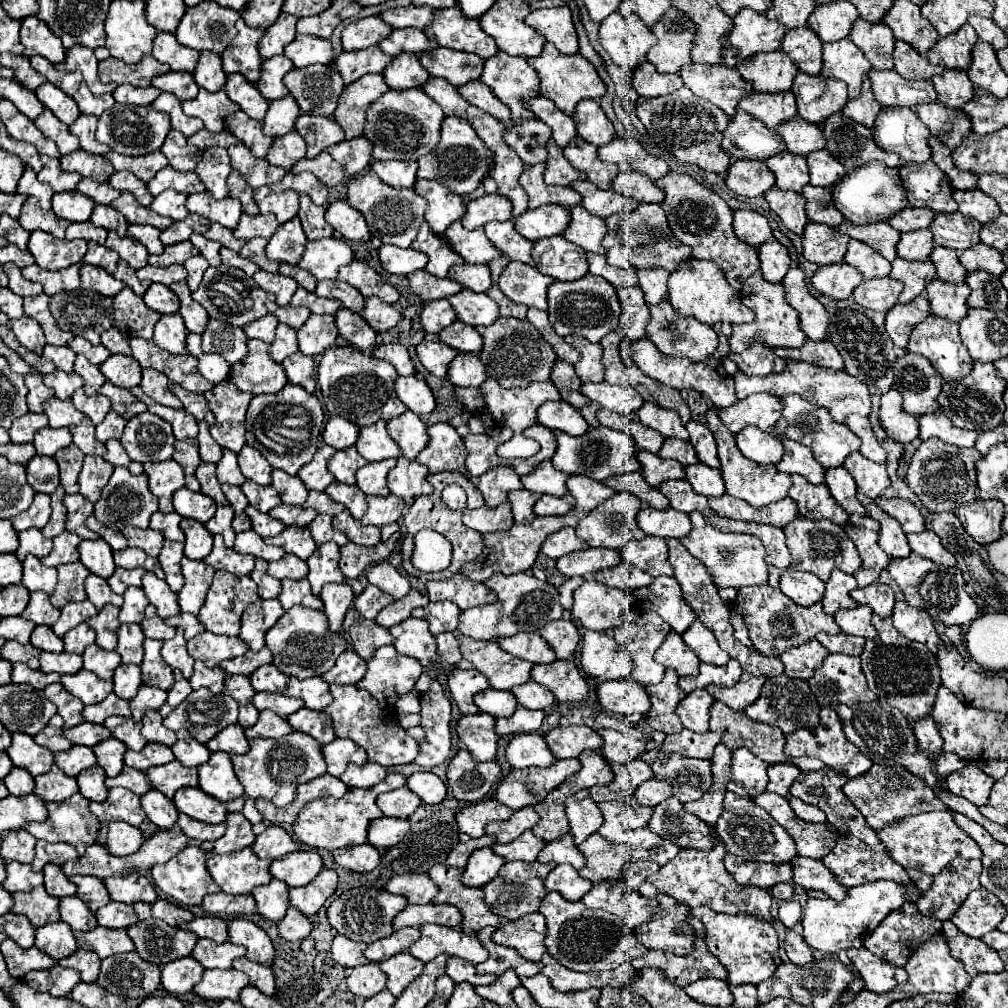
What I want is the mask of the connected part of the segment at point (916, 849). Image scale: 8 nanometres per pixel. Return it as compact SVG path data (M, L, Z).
M951 810L945 812L929 812L929 814L917 814L907 816L903 820L897 820L893 826L887 826L877 832L881 842L887 846L891 858L899 862L903 868L923 870L925 874L939 874L951 860L955 858L983 858L983 852L979 850L979 844L969 834L963 834L959 826L955 826L955 820L951 818Z

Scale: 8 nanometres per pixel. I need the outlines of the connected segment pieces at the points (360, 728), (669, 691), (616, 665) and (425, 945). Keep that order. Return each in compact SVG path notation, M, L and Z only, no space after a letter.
M331 684L329 690L333 696L333 702L325 708L325 712L333 720L337 738L353 740L357 746L361 746L367 752L369 762L377 762L385 768L407 764L417 758L419 754L417 742L411 736L407 736L407 732L397 724L395 716L383 710L367 690L361 690L355 686L339 686L339 684Z
M669 668L661 684L647 686L647 696L653 704L647 712L647 724L655 730L661 730L663 734L675 734L683 730L683 724L675 714L675 708L687 694L679 688L677 682L679 676L675 674L675 670Z
M591 630L583 634L581 666L589 676L597 680L625 678L633 670L631 656L611 636Z
M423 924L419 930L421 938L409 948L409 952L421 962L429 962L443 952L449 956L459 956L463 960L469 960L471 964L485 962L489 956L485 946L475 936L469 936L463 930L439 924Z

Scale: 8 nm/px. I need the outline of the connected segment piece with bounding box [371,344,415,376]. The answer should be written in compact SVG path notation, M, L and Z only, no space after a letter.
M381 344L371 354L375 358L391 362L395 366L395 370L397 370L399 376L411 376L411 374L415 374L415 366L413 366L413 362L409 358L409 352L401 344Z

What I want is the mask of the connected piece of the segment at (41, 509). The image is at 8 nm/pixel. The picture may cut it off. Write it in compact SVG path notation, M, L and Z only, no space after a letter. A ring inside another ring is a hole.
M35 494L33 504L23 512L11 518L13 528L17 532L23 532L27 528L43 528L49 522L51 516L51 500L47 494Z

